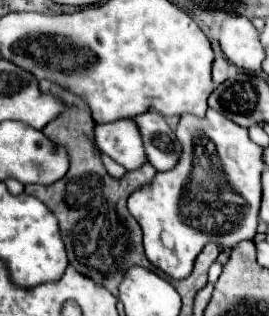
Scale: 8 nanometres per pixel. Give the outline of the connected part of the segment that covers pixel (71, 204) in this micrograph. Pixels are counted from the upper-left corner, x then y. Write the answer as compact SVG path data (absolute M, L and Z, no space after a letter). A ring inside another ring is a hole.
M46 79L40 83L40 89L48 93L56 93L64 103L70 105L72 111L74 107L78 107L78 117L72 117L70 115L72 111L66 111L56 121L48 123L42 129L46 137L50 137L52 141L68 149L68 155L70 155L68 173L60 181L48 187L26 185L24 193L38 197L56 215L60 223L60 233L66 243L68 261L76 265L80 273L84 273L86 277L92 277L96 283L102 283L106 289L110 289L118 297L118 283L120 283L120 277L124 275L124 269L128 269L128 265L142 265L142 267L154 269L146 259L146 253L142 247L142 229L138 221L128 213L126 199L136 189L148 185L154 179L156 169L148 163L144 165L144 169L126 173L122 179L110 177L106 167L102 165L100 151L94 141L96 123L92 119L88 103L82 97L72 95L70 91L64 91L60 89L60 85L54 85L52 81L46 81ZM112 249L116 249L116 259L108 257L108 251ZM92 267L104 267L104 269L92 269Z

